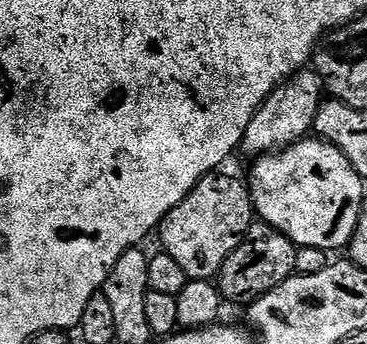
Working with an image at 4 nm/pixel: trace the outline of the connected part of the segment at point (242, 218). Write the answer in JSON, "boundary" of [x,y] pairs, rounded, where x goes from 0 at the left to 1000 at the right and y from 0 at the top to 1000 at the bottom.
{"boundary":[[[613,500],[564,506],[510,567],[510,578],[499,578],[488,602],[439,640],[433,657],[436,721],[460,735],[488,776],[499,776],[520,817],[580,817],[602,791],[608,765],[619,765],[619,741],[651,718],[678,663],[695,651],[681,541],[659,517],[657,529]]]}

